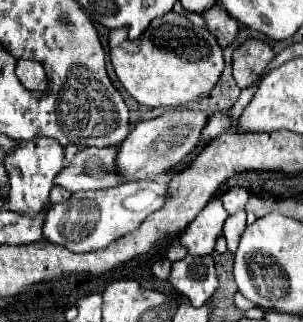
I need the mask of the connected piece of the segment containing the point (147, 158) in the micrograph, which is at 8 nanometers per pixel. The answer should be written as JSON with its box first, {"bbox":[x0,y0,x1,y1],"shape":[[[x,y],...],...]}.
{"bbox":[115,110,207,182],"shape":[[[173,110],[157,118],[139,122],[117,150],[117,158],[115,158],[117,174],[121,174],[121,178],[127,182],[153,180],[157,176],[167,174],[195,148],[205,124],[207,124],[207,116],[197,110]]]}

